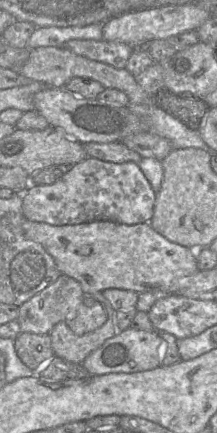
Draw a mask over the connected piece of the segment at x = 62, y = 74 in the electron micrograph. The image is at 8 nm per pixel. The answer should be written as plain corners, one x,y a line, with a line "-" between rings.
38,47
31,49
29,59
20,68
19,73
32,81
41,82
46,87
64,87
76,77
98,81
106,89
114,88
124,92
130,104
146,104
152,102
152,96
146,93
137,83
135,77
126,68
118,69
109,64
94,61
78,55
64,47

